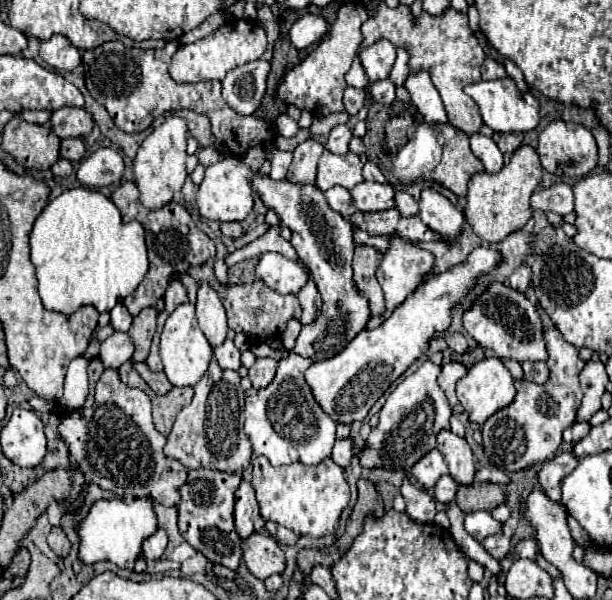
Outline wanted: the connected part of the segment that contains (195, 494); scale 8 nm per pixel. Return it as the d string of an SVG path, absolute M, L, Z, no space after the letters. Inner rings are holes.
M194 469L188 471L188 481L180 489L178 507L178 527L182 537L200 551L210 563L224 565L232 571L238 569L242 561L242 539L234 527L234 491L242 481L240 475L214 471L214 469Z

